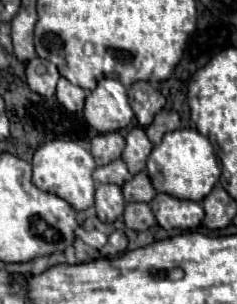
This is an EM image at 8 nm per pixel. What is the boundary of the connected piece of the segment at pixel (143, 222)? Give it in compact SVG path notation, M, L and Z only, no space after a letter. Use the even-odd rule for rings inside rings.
M127 203L123 221L129 229L135 229L135 231L145 231L151 225L155 225L155 217L151 213L149 203Z

